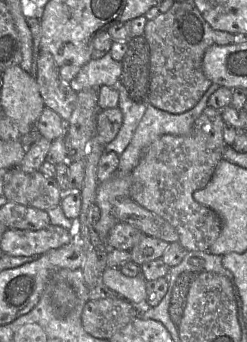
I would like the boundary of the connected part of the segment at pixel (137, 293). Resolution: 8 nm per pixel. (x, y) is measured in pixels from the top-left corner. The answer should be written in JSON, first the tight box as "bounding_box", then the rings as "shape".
{"bounding_box":[101,267,146,306],"shape":[[[107,267],[101,283],[135,305],[145,306],[146,280],[143,275],[129,277],[116,267]]]}

